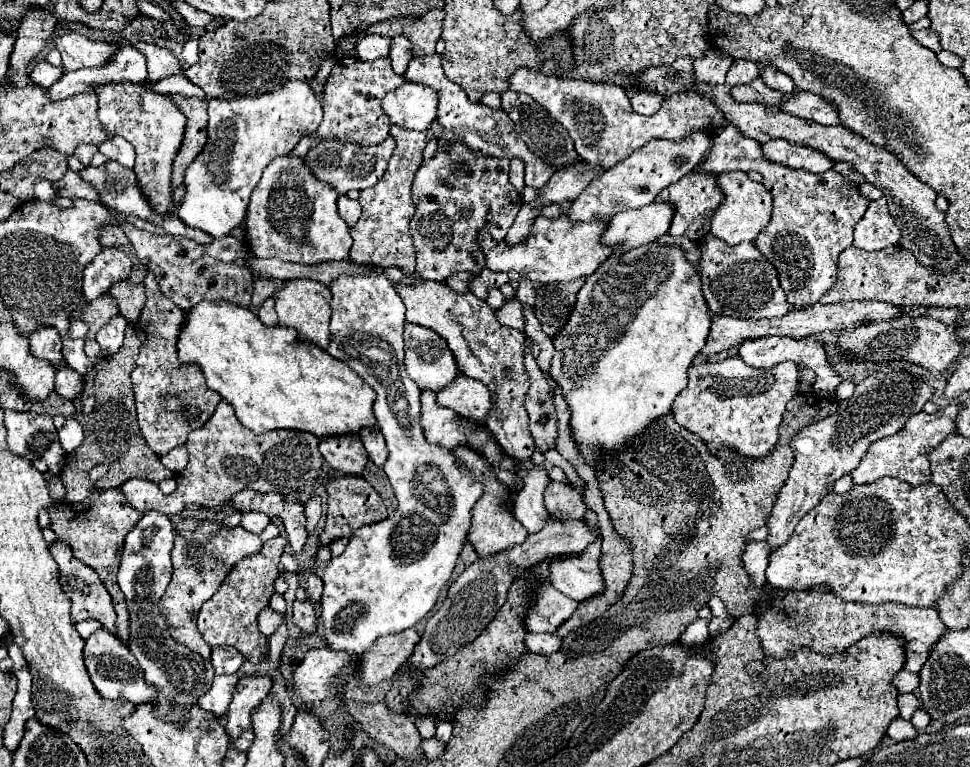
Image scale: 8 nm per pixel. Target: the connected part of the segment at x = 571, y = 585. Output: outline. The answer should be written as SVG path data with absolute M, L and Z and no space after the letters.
M602 539L591 544L581 556L569 554L551 558L549 580L559 592L581 602L589 596L603 592L603 578L599 572Z

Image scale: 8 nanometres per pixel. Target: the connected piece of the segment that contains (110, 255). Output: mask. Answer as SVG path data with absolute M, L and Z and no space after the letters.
M103 248L83 270L83 294L87 300L107 292L113 282L131 274L131 258L121 248Z

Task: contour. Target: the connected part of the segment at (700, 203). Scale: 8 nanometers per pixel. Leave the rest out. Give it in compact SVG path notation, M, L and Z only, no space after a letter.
M689 172L677 184L671 184L665 190L661 190L657 194L655 202L667 202L667 204L673 206L673 222L671 222L671 228L669 228L671 236L689 236L691 240L699 240L705 234L709 234L711 216L713 216L715 208L719 206L721 198L723 198L723 194L715 184L713 174Z

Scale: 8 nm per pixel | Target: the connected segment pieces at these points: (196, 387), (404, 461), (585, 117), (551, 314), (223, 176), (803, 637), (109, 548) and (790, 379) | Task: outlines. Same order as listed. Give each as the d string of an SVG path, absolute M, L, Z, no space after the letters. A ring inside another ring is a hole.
M151 272L145 276L145 290L147 302L135 324L135 332L141 338L141 350L137 358L137 368L131 372L131 380L135 392L139 430L147 446L157 456L163 456L171 448L185 444L187 434L191 430L201 428L211 418L221 396L207 388L203 372L197 366L185 366L179 362L175 344L177 332L181 330L185 316L181 308L173 304L173 300L163 296Z
M367 272L357 276L339 276L329 286L333 300L331 302L347 302L359 308L359 330L341 328L333 332L331 344L327 352L333 358L347 362L375 392L373 412L383 432L389 448L389 458L383 466L395 494L399 500L399 508L391 518L383 522L375 522L369 526L361 526L353 538L349 540L343 554L331 558L323 568L323 596L321 596L321 620L325 628L325 640L329 650L343 650L353 660L359 660L363 652L367 652L381 636L397 634L407 628L413 628L437 602L437 596L445 582L451 578L457 556L467 540L469 524L471 524L471 508L483 494L483 486L473 480L473 476L455 462L455 456L447 448L431 446L419 426L419 386L409 380L403 364L403 324L405 324L405 306L399 294L393 290L391 282L377 274ZM385 300L391 300L391 314L385 306Z
M519 68L509 76L509 90L523 92L541 104L551 114L551 118L563 124L563 128L569 132L577 154L585 162L601 164L603 168L611 168L625 160L631 152L635 152L635 148L641 148L651 138L681 140L691 130L705 130L711 134L715 128L725 124L723 112L713 108L713 102L707 96L701 96L697 90L675 92L667 96L667 100L661 104L661 110L653 116L641 116L633 112L629 96L623 88L585 80L547 78L529 68Z
M585 278L567 284L545 284L545 286L535 284L535 292L537 292L535 316L539 318L541 328L549 338L553 338L565 324L575 304L575 296L583 284Z
M291 80L289 84L283 84L275 92L267 92L255 98L241 98L241 100L221 100L221 98L211 98L207 100L209 104L209 124L207 124L207 144L203 150L197 154L197 158L187 166L185 170L185 194L181 202L177 204L177 216L183 220L189 228L199 228L213 238L227 236L235 226L241 224L241 220L247 214L247 204L253 188L261 180L263 168L275 158L289 154L297 142L303 136L309 136L317 130L317 126L323 120L323 108L311 90L307 82L301 80Z
M767 586L765 596L761 602L757 602L757 636L761 640L761 648L765 650L767 656L773 658L785 658L793 656L801 648L809 648L813 652L821 652L825 656L831 654L841 654L845 648L851 644L859 642L861 638L873 634L873 632L891 632L899 636L905 642L905 670L909 672L919 672L921 666L925 664L929 656L929 648L941 638L941 634L947 630L945 624L939 620L939 614L935 608L913 608L913 606L903 606L903 604L861 604L861 602L845 602L839 596L833 596L831 592L775 592L775 588ZM787 598L793 600L793 604L787 604Z
M99 490L93 492L85 504L69 504L61 502L55 508L49 508L51 514L51 528L57 534L57 538L69 542L73 556L81 560L83 564L91 566L99 578L103 580L105 588L109 590L113 598L113 606L117 612L117 624L115 624L115 636L121 638L125 644L129 644L129 612L125 598L121 596L121 590L117 588L117 568L119 568L119 556L121 556L121 544L125 540L125 534L137 524L141 518L141 512L135 510L117 490ZM87 506L87 508L85 508Z
M739 356L727 358L717 364L713 362L693 364L689 368L689 384L675 398L671 412L679 426L697 434L703 440L709 454L717 456L721 448L729 448L747 458L763 458L777 442L777 428L781 424L781 414L785 412L787 402L797 394L797 384L799 384L799 374L795 362L781 362L773 368L761 368L761 370L747 366Z

